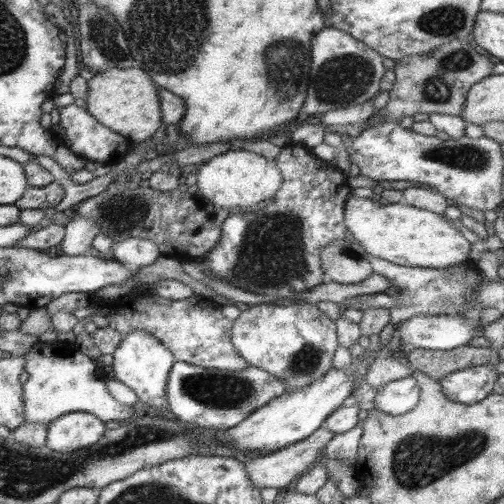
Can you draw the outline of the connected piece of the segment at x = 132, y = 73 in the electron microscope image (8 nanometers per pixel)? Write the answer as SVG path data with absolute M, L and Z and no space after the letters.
M138 65L124 69L110 69L87 80L85 110L100 123L127 136L133 142L144 142L163 124L163 112L158 84Z

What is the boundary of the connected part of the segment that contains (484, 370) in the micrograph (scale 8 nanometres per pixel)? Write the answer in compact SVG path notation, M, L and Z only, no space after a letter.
M474 366L447 374L439 382L452 402L476 404L493 392L497 381L496 373L493 366Z

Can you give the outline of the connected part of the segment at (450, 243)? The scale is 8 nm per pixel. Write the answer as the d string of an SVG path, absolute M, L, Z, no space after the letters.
M352 196L346 202L347 232L367 252L381 260L400 266L443 269L470 259L472 243L458 229L450 225L442 214L422 210L408 204L389 203L374 197Z

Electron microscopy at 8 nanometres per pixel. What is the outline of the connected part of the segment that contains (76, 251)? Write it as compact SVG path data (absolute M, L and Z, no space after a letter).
M72 215L65 229L63 241L56 248L57 253L70 257L89 254L89 247L99 233L99 226L89 218Z

